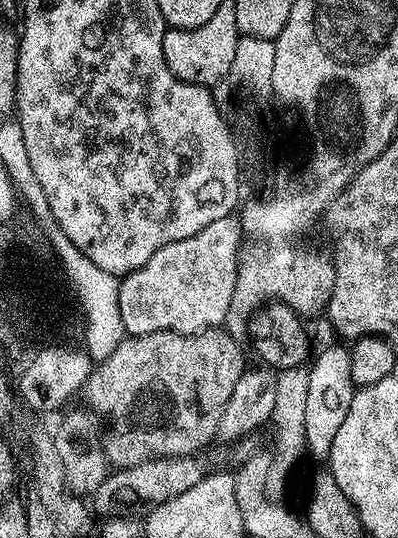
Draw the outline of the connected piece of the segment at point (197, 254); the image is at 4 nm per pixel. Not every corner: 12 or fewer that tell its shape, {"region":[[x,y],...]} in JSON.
{"region":[[241,219],[159,248],[124,275],[126,335],[224,323]]}

